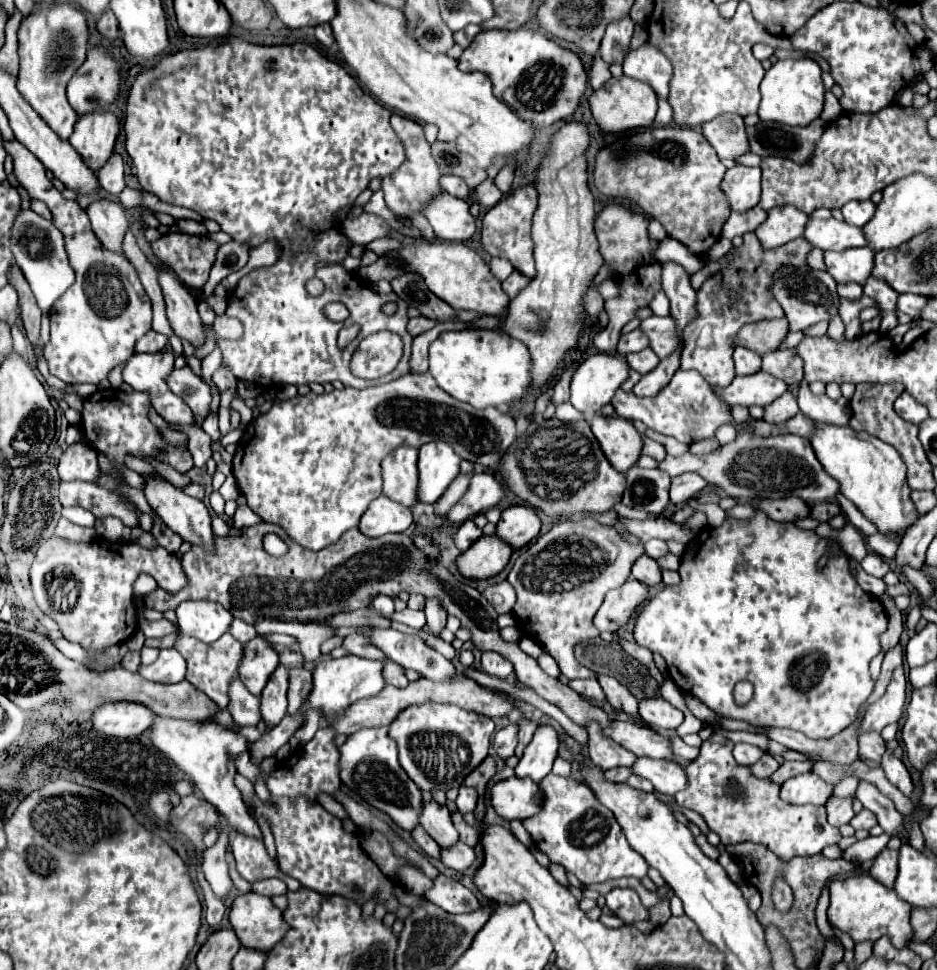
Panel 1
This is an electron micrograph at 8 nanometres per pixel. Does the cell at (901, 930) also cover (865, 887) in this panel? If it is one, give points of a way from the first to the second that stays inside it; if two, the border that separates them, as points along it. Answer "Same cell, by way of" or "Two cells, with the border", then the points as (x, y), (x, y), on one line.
Same cell, by way of (898, 917), (895, 906), (878, 900)

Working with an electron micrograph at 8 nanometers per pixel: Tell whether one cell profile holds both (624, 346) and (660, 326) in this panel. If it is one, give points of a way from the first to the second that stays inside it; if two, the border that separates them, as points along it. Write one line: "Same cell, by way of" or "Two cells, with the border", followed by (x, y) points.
Two cells, with the border (640, 328), (645, 332), (645, 335), (647, 335), (647, 337), (649, 338), (649, 347)

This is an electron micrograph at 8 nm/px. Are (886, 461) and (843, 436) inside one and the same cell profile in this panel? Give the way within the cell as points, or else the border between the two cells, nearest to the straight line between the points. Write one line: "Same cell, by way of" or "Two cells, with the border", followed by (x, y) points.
Same cell, by way of (864, 449)

